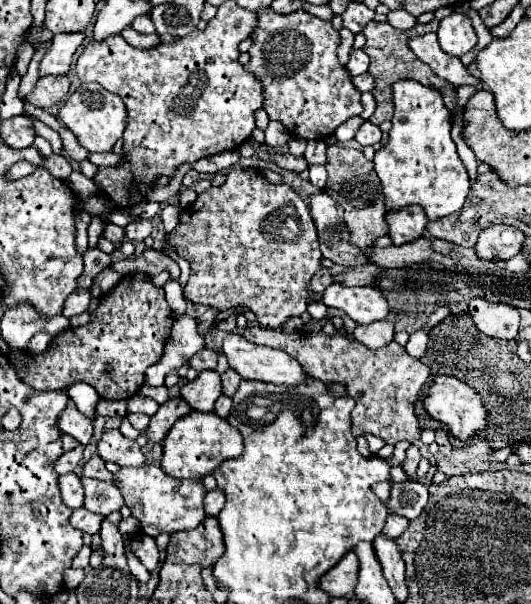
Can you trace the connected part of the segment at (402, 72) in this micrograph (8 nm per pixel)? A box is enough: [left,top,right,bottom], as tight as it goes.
[362,19,456,125]

